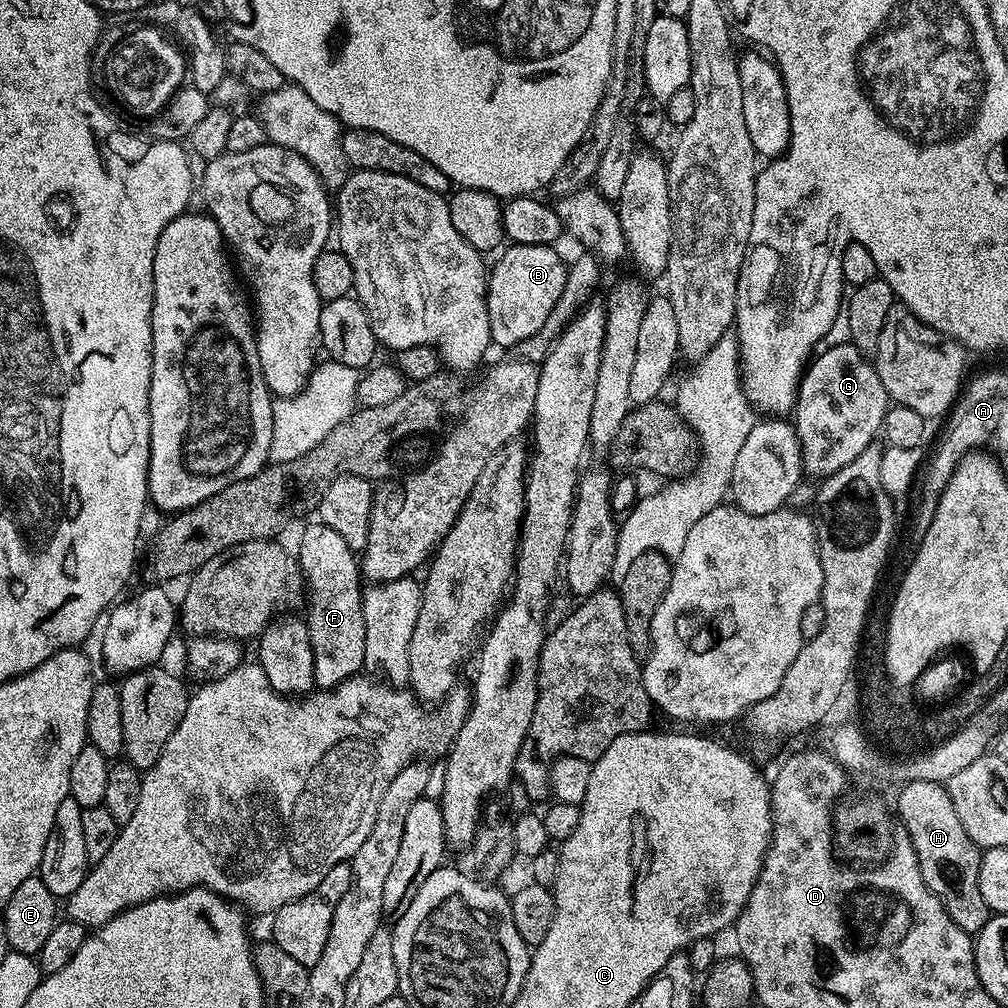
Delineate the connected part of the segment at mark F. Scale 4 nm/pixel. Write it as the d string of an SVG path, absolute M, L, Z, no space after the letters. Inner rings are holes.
M313 522L300 536L298 551L300 568L306 585L306 619L310 630L310 646L314 650L315 687L337 688L364 668L366 626L362 618L362 573L357 553L346 546L338 530Z

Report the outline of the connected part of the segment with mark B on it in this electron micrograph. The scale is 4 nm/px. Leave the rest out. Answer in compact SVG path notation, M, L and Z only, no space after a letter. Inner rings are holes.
M512 244L506 248L499 253L500 261L493 268L491 265L487 297L492 344L511 350L518 342L538 334L550 318L554 302L562 298L568 264L555 247L547 244Z

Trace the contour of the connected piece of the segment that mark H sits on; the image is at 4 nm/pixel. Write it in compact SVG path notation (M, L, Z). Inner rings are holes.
M910 782L899 789L894 812L902 823L918 854L918 870L922 870L922 882L942 902L946 914L962 930L978 933L986 926L990 911L979 890L979 864L982 849L975 844L962 827L962 821L950 802L950 794L944 784L934 782Z

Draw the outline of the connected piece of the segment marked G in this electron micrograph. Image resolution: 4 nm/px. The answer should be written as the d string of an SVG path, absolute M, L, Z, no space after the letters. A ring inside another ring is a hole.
M851 342L824 348L821 353L805 367L794 409L804 472L815 478L833 476L842 466L850 466L862 450L873 447L872 439L881 435L890 407L886 386L878 378L875 363Z

